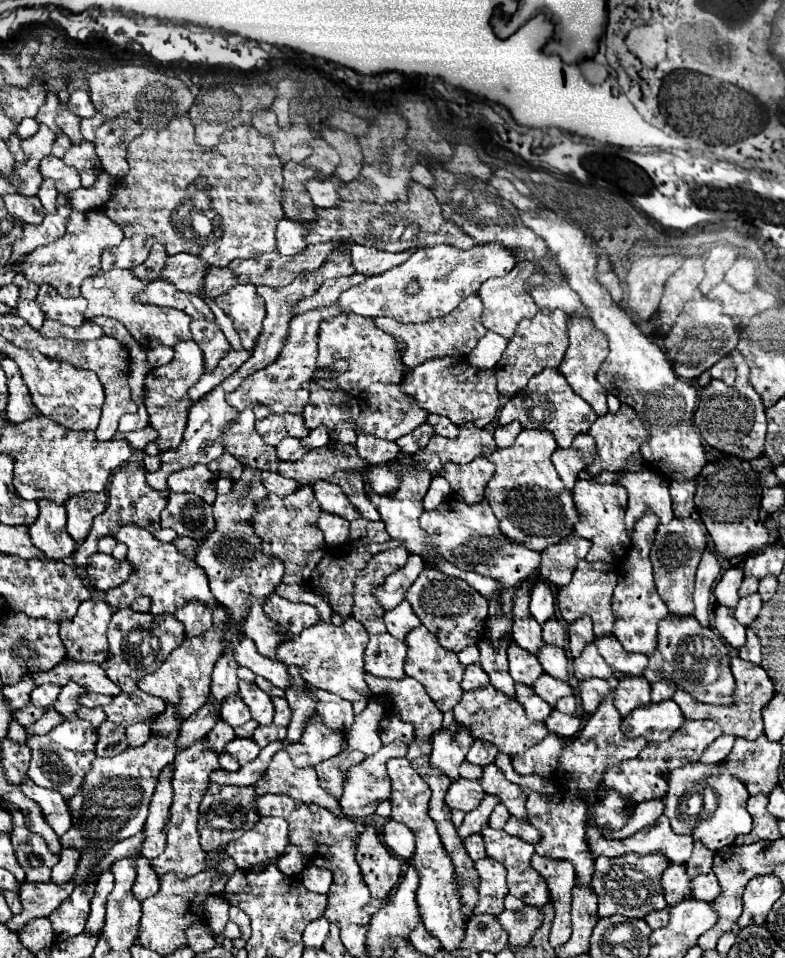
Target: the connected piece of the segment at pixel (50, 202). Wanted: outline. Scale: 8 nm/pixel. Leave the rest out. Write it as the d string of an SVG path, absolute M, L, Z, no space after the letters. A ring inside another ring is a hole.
M46 178L40 186L40 192L38 192L38 198L42 202L42 206L46 208L46 212L56 212L56 198L58 198L58 192L56 192L56 186L54 186L54 180L52 178Z

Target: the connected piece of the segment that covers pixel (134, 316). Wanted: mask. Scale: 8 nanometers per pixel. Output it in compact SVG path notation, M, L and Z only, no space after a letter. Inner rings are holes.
M108 270L108 272L98 272L96 276L90 276L82 284L82 296L88 300L86 308L86 318L90 320L92 316L108 316L120 320L128 332L132 332L134 340L144 346L144 348L154 348L154 346L174 346L180 340L190 340L190 316L184 314L182 310L176 308L164 308L164 306L146 306L136 302L132 296L144 288L148 280L136 278L130 270Z

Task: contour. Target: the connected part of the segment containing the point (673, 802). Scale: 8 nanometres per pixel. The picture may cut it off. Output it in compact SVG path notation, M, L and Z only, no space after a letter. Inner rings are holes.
M692 762L692 764L676 768L668 774L668 794L664 798L664 806L666 806L664 814L670 818L670 824L676 834L692 836L694 840L700 840L710 850L720 850L724 846L732 846L736 836L750 832L752 818L746 812L746 800L748 800L748 792L744 788L744 784L740 780L736 780L724 768L722 762L718 762L718 764ZM706 788L710 788L716 794L716 798L718 798L716 808L714 810L700 808L698 814L690 814L688 800L696 794L700 794L700 798L704 798Z

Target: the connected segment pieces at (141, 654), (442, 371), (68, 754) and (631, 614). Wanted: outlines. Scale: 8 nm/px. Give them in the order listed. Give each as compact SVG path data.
M124 608L112 616L108 640L110 652L106 660L106 676L114 684L120 684L122 692L134 692L136 680L148 672L156 672L156 668L160 668L170 652L184 640L184 628L180 628L180 622L176 622L174 616L148 616L134 612L132 608Z
M434 358L428 360L406 374L402 380L404 392L412 394L420 408L426 412L448 416L454 424L474 422L480 428L488 426L498 410L500 410L500 394L496 390L496 374L494 370L480 370L468 364L460 364L466 360L456 358Z
M70 680L58 700L54 702L54 710L58 710L64 716L64 722L60 726L56 726L52 732L44 734L44 736L36 736L36 734L28 734L28 748L32 750L32 760L30 760L30 768L28 768L28 776L46 788L56 788L66 800L68 796L74 796L80 788L80 780L84 778L84 772L88 772L90 762L96 758L96 728L84 720L78 720L76 710L80 708L78 696L84 694L86 688L76 684L74 680Z
M646 514L634 526L628 562L622 568L618 568L618 584L614 588L614 598L612 598L612 610L614 610L614 618L616 618L614 636L618 638L618 642L622 644L622 648L626 652L636 652L636 654L644 654L644 656L654 654L658 622L670 614L668 606L660 600L660 596L654 588L654 580L652 580L650 546L652 546L652 536L656 532L656 526L658 526L658 518L654 514Z

